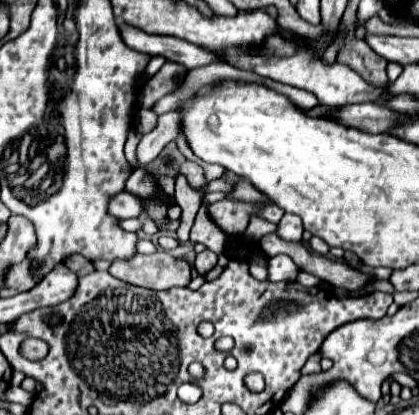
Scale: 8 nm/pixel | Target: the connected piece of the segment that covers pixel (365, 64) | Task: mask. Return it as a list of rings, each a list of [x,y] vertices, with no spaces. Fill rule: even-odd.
[[[353,27],[347,33],[347,41],[345,47],[339,53],[341,63],[349,65],[353,71],[361,73],[361,77],[365,77],[365,81],[377,85],[377,87],[387,87],[389,79],[387,79],[387,63],[381,55],[373,53],[373,49],[369,49],[369,45],[365,41],[359,41],[353,37]]]

